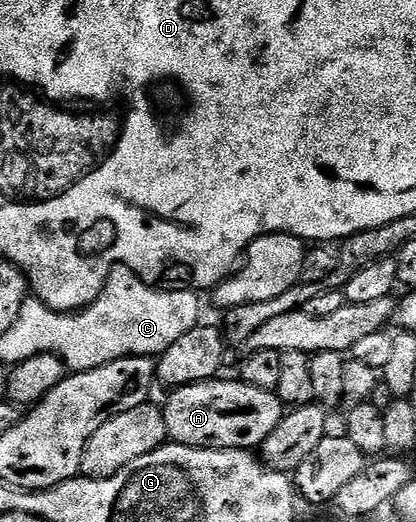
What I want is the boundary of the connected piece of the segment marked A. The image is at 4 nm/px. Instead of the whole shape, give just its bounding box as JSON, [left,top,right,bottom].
[163,380,283,450]

